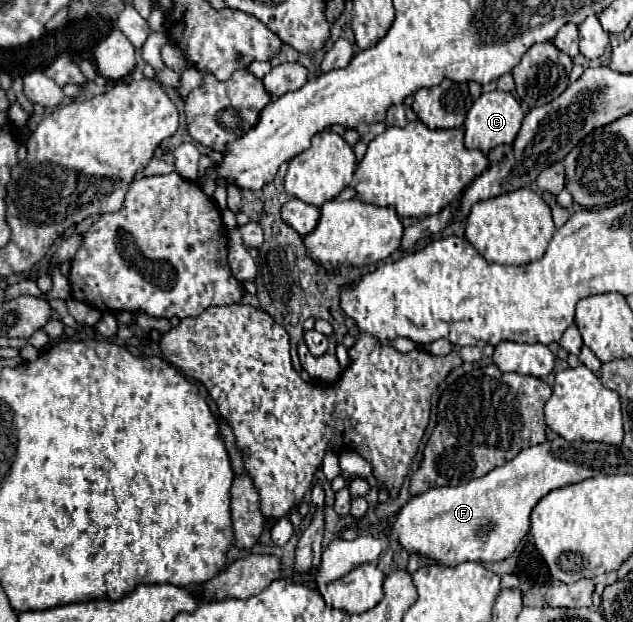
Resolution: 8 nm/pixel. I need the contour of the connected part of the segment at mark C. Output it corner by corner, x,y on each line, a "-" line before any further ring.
492,91
492,93
482,93
474,105
470,107
466,121
464,121
464,145
466,149
478,149
482,153
492,151
498,145
510,145
522,125
522,107
520,103
504,91

